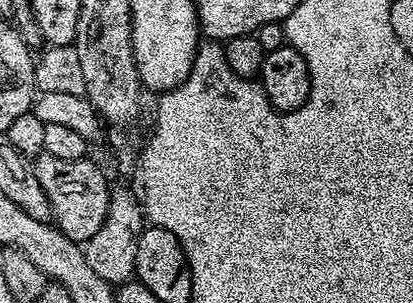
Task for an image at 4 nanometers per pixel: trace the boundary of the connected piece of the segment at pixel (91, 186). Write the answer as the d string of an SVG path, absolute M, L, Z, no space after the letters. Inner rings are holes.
M47 152L33 157L34 173L40 178L40 187L48 194L50 214L53 223L68 238L85 245L88 238L104 226L104 218L110 205L111 185L106 185L106 176L87 158L76 162L67 162L64 158L55 158Z

